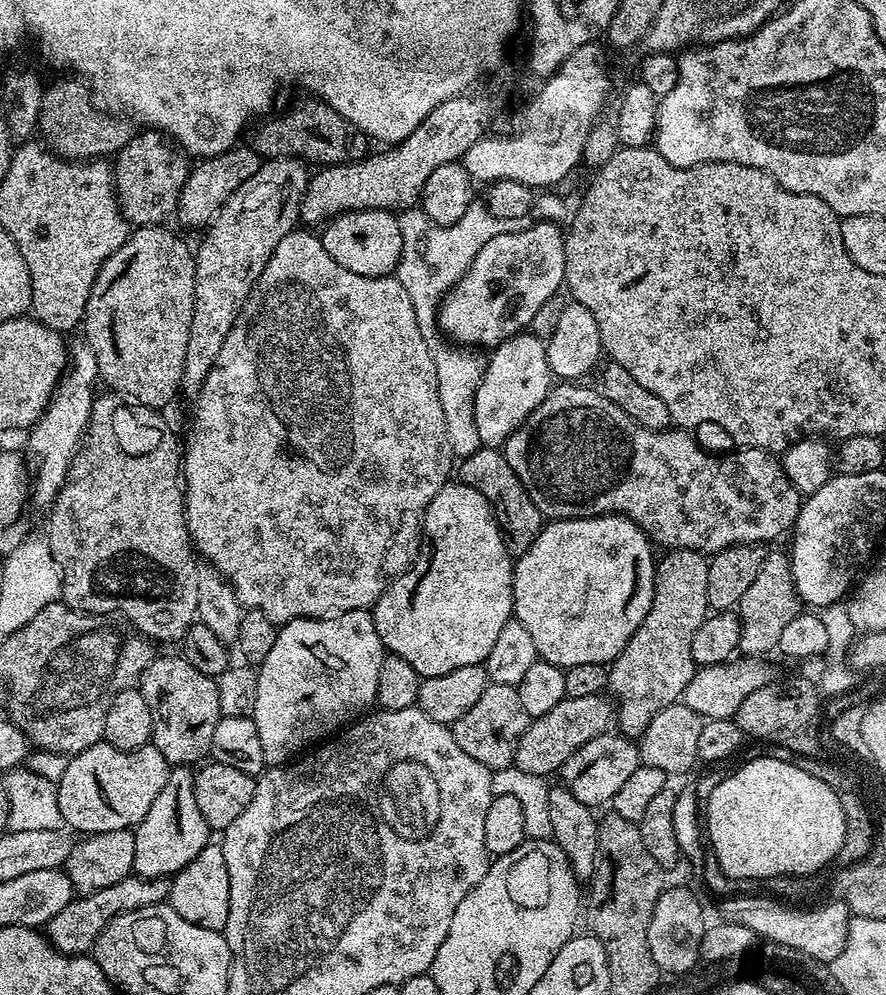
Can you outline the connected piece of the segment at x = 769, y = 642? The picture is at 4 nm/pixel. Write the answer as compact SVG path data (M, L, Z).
M776 556L765 559L758 570L756 580L746 586L746 594L742 594L738 605L738 615L741 622L741 640L739 651L748 658L760 658L777 647L782 636L782 630L794 617L802 611L802 601L796 594L792 581L792 565L789 557Z

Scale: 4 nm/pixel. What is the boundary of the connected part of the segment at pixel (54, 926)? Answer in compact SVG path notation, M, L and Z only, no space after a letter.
M135 874L127 876L122 878L122 882L114 882L114 886L98 888L94 892L73 898L69 904L62 906L62 910L58 910L58 914L54 914L54 918L48 920L46 935L59 952L65 952L70 956L83 956L95 949L96 939L115 916L121 916L130 910L142 910L142 906L165 903L170 889L171 879L163 876L149 880Z

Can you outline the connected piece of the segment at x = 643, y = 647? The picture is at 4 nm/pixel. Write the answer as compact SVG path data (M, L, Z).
M673 548L665 551L663 555L664 557L661 555L656 562L654 602L650 602L650 610L646 618L642 618L642 626L634 630L630 642L626 642L626 646L610 665L616 676L608 676L607 691L620 692L620 697L616 700L624 700L624 716L618 721L618 728L629 738L639 737L640 733L646 730L650 718L658 714L658 710L677 703L683 697L686 686L698 667L691 658L691 639L710 612L706 582L709 557L689 548Z

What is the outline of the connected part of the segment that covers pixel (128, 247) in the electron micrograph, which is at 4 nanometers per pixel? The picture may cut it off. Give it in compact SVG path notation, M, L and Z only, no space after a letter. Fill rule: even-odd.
M140 226L129 231L126 242L102 262L98 278L90 290L82 321L83 339L94 350L98 362L99 379L108 383L111 391L127 396L148 408L164 407L181 391L186 366L186 342L190 342L190 322L194 314L194 282L196 257L164 226Z

